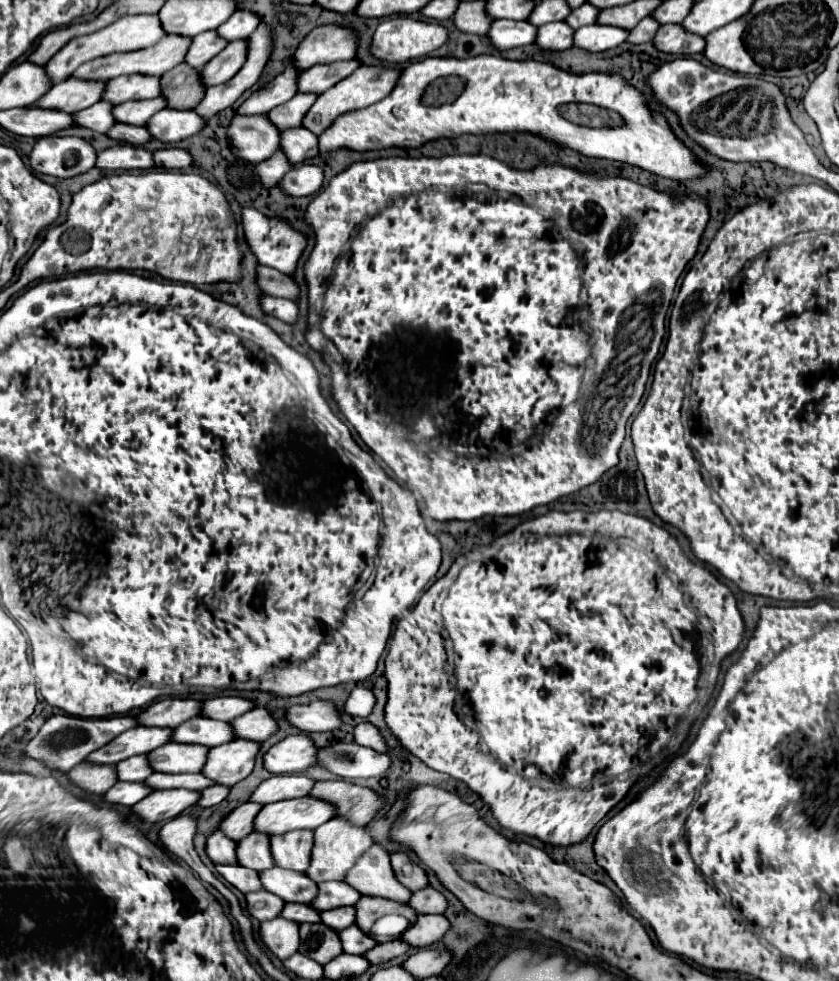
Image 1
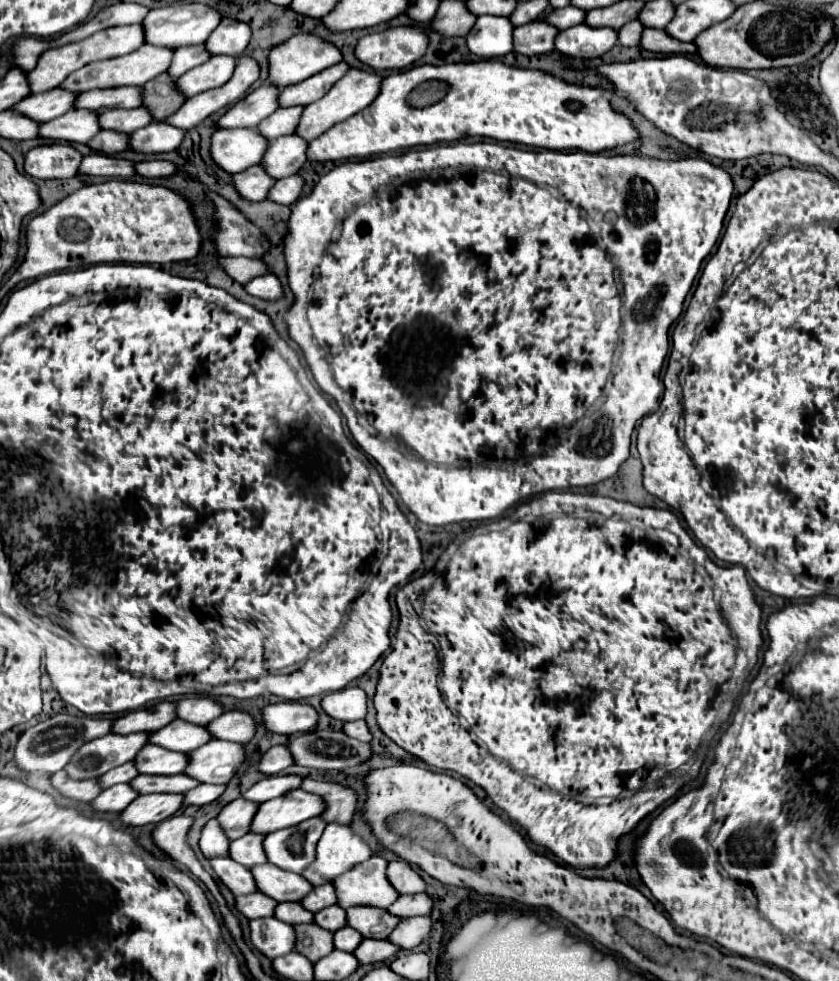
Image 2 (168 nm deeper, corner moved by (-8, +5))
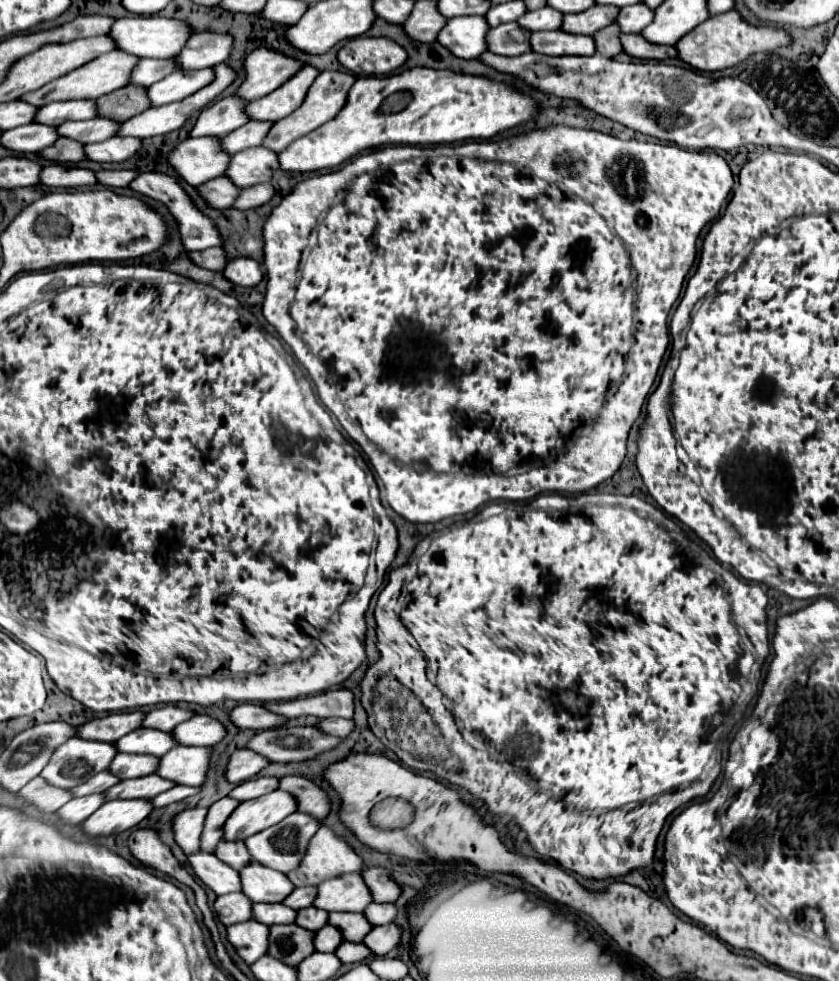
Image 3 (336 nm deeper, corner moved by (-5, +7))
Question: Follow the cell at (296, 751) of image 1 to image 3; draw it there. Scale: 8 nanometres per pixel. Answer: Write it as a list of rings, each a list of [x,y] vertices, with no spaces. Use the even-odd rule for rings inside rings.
[[[240,749],[232,755],[228,769],[226,769],[226,779],[230,783],[244,783],[252,777],[256,777],[266,765],[270,765],[270,759],[258,755],[256,751],[250,749]]]

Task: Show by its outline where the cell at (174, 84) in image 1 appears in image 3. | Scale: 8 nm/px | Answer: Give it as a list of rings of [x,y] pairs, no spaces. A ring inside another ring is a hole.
[[[126,85],[118,91],[112,91],[110,95],[104,95],[96,103],[98,103],[100,117],[118,119],[120,123],[152,107],[146,87],[140,87],[140,85]]]

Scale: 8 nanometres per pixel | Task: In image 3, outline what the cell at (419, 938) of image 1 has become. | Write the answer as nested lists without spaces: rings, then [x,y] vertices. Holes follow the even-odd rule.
[[[388,923],[388,925],[374,927],[374,931],[370,931],[370,935],[366,935],[364,943],[372,949],[374,955],[386,955],[400,945],[400,939],[402,939],[400,925]]]

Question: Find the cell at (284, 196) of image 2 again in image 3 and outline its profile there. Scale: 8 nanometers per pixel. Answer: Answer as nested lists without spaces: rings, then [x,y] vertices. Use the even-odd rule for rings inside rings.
[[[260,183],[254,187],[248,187],[242,191],[242,195],[238,197],[238,203],[234,203],[236,209],[254,209],[260,207],[264,203],[268,203],[274,197],[276,189],[272,183]]]

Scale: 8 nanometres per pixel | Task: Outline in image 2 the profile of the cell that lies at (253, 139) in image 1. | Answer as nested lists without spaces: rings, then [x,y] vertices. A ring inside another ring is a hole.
[[[219,129],[211,135],[209,155],[221,171],[241,173],[261,161],[267,145],[255,129]]]

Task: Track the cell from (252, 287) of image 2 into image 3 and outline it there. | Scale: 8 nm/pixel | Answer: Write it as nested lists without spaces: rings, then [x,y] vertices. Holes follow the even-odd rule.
[[[230,259],[222,273],[228,281],[242,287],[256,287],[262,281],[262,269],[254,259]]]

